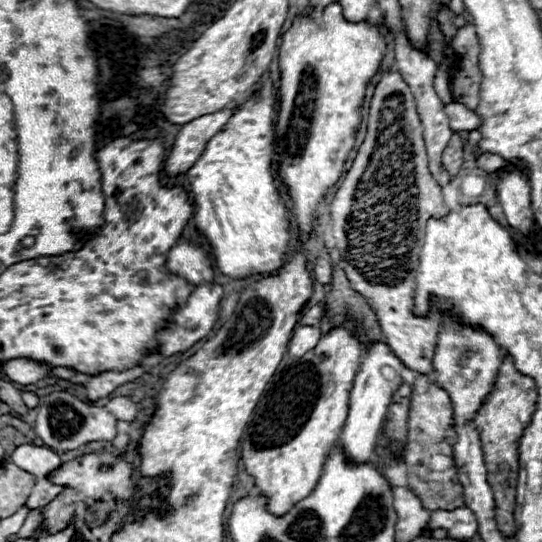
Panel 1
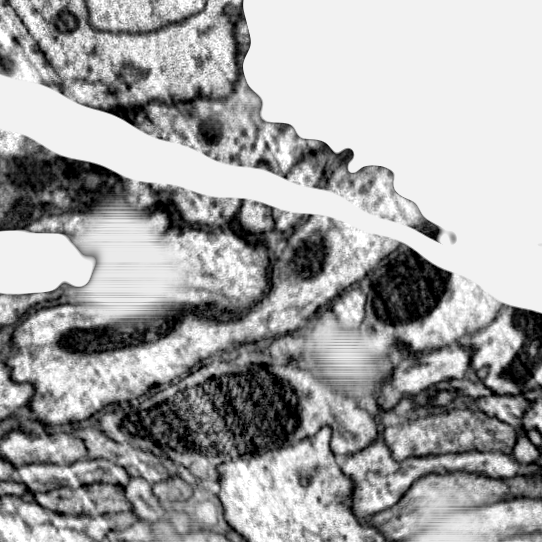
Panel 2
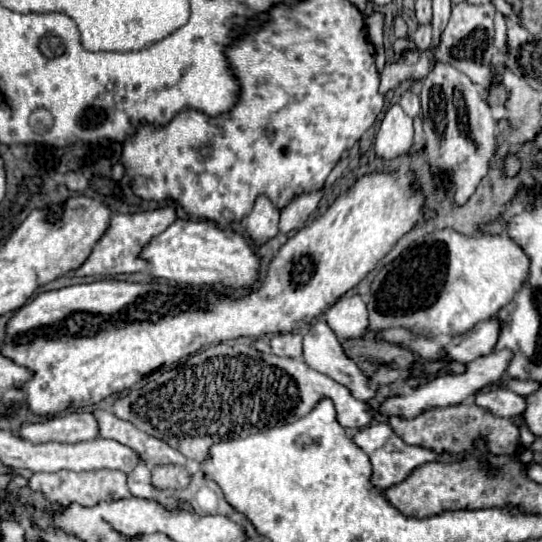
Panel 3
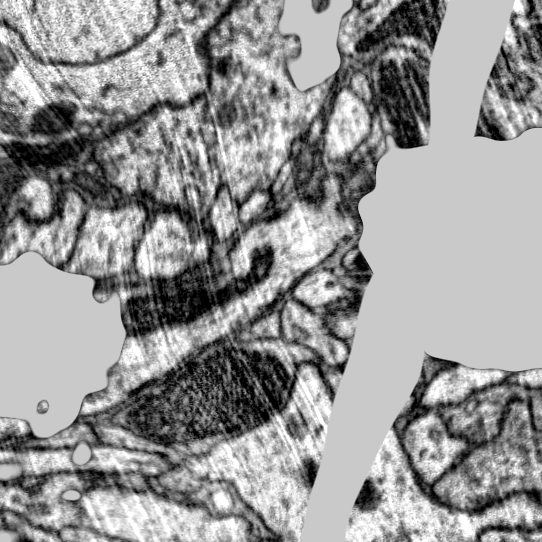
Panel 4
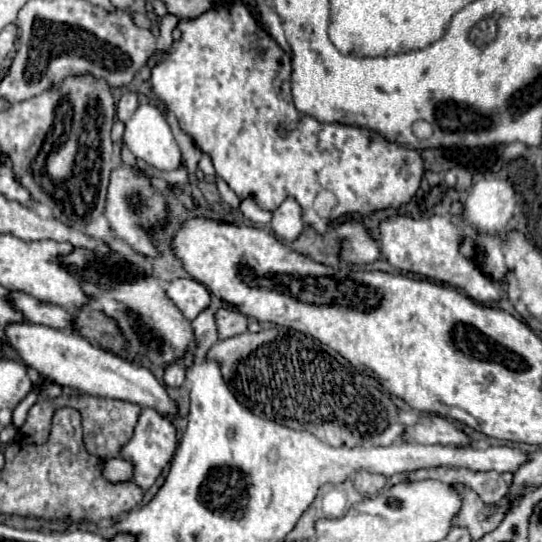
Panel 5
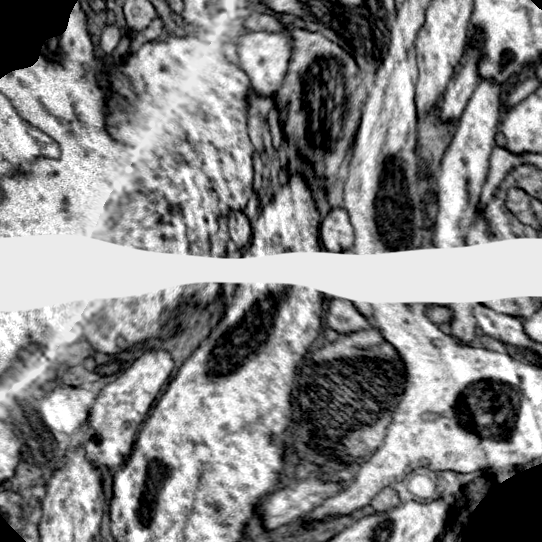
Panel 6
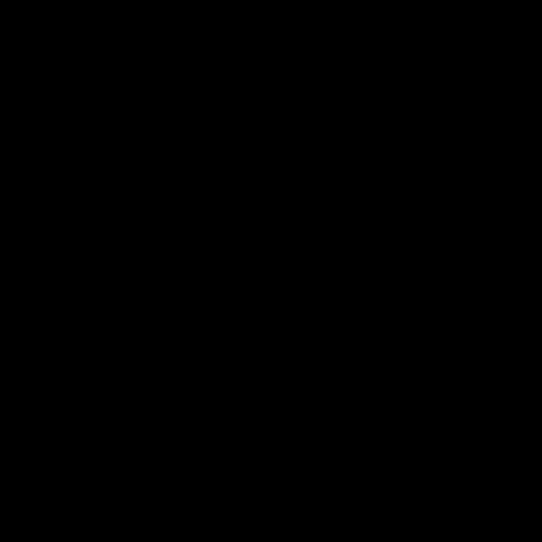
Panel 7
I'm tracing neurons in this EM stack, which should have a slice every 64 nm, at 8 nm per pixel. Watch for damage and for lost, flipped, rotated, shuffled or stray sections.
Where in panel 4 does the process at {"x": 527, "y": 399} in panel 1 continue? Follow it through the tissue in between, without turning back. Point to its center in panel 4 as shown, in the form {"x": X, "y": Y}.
{"x": 515, "y": 460}

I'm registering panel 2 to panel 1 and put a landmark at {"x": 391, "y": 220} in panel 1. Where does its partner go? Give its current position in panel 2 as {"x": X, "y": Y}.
{"x": 224, "y": 425}

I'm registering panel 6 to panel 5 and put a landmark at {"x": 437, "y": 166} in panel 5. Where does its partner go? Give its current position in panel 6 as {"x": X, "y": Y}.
{"x": 77, "y": 355}

